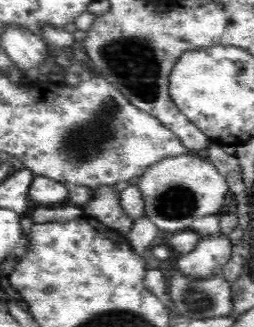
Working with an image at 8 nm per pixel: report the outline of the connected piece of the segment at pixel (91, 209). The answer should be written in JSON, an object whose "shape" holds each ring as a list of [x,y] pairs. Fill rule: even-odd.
{"shape":[[[102,183],[90,188],[89,197],[80,208],[88,215],[97,218],[103,225],[128,235],[135,218],[128,215],[123,203],[123,192],[114,184]]]}

